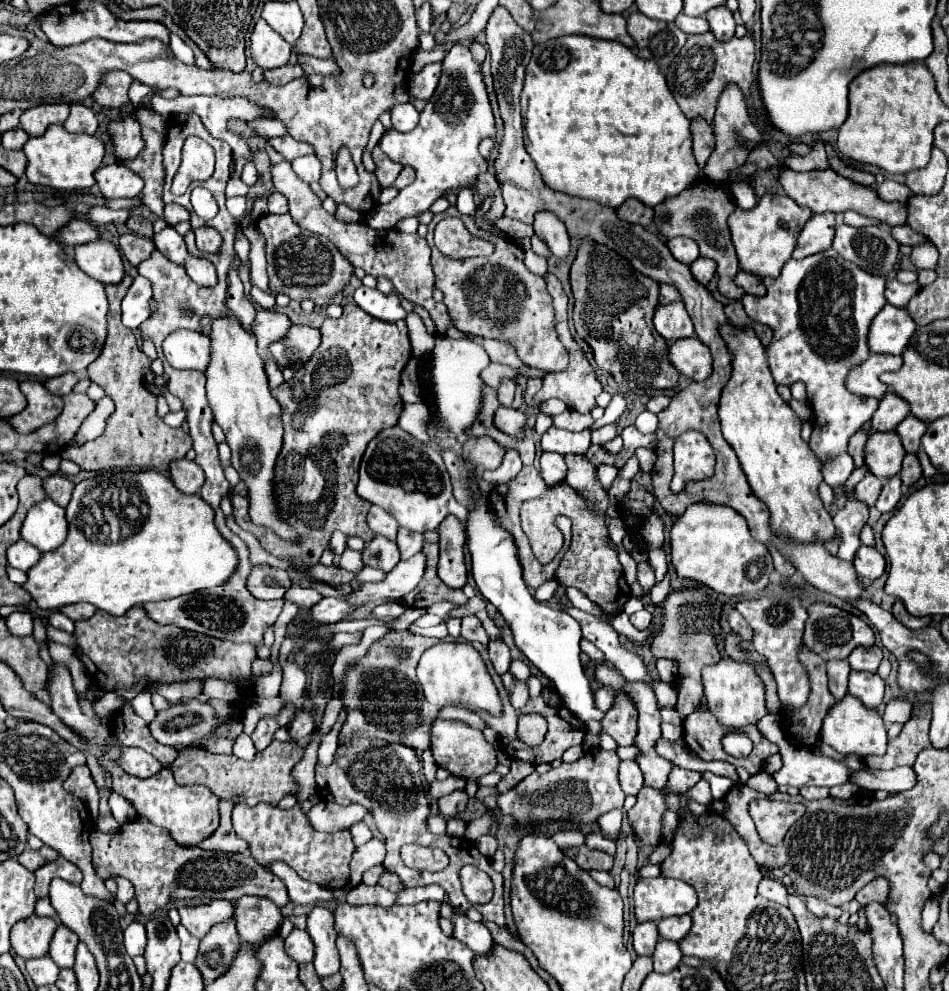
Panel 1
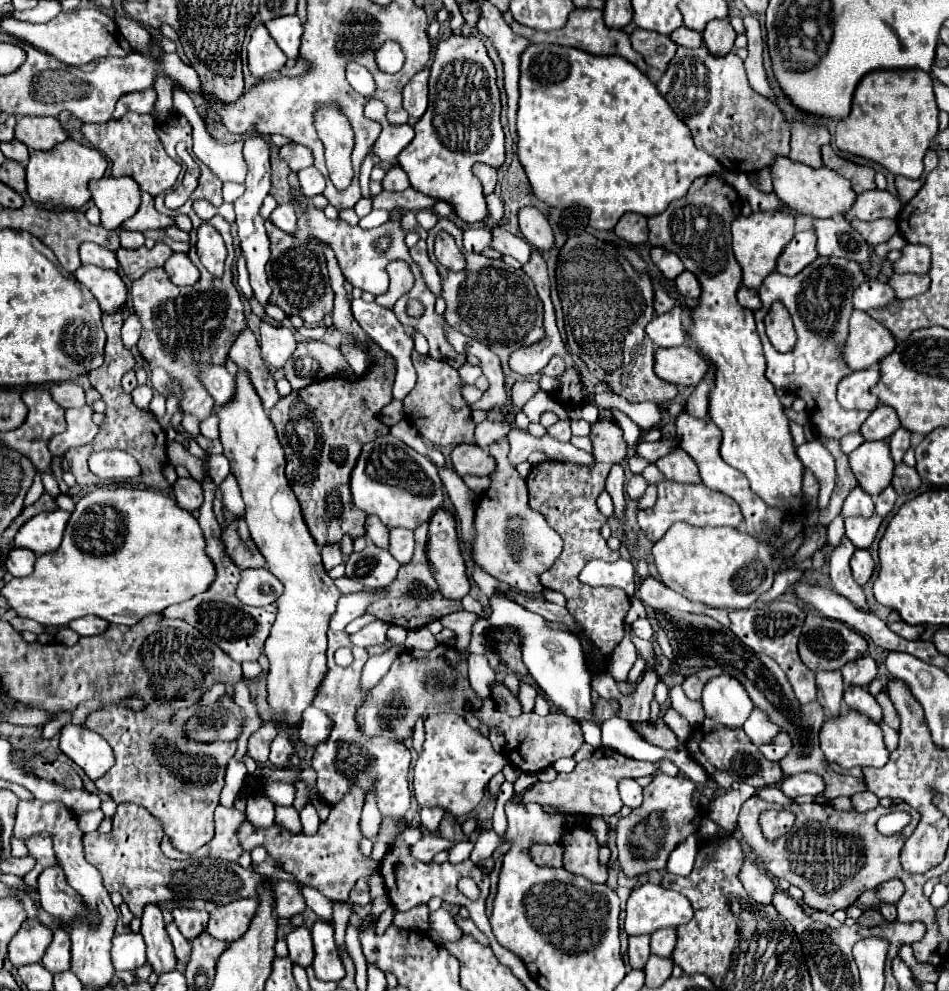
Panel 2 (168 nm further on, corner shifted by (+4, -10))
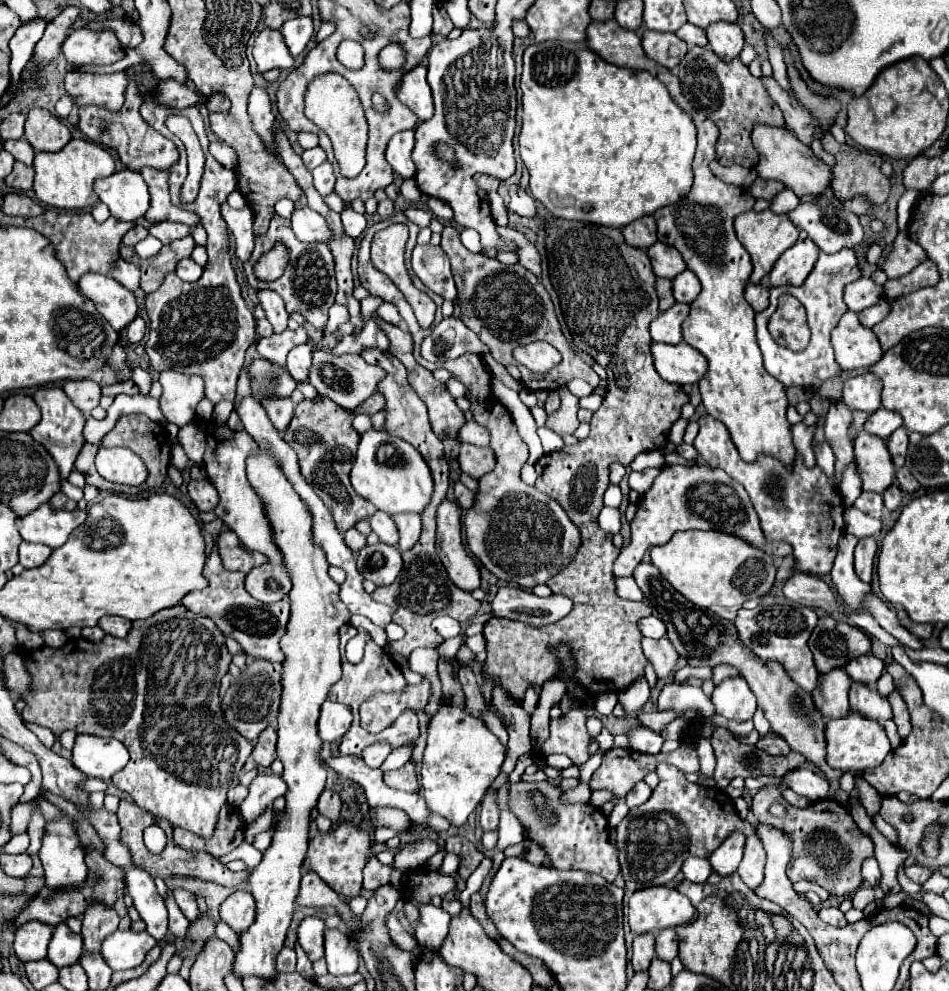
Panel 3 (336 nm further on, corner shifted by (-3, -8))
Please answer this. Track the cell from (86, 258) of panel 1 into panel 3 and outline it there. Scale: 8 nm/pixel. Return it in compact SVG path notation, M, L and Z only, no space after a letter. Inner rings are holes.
M87 273L79 281L79 289L95 303L97 311L109 321L115 331L125 329L137 317L135 295L119 285L113 277Z

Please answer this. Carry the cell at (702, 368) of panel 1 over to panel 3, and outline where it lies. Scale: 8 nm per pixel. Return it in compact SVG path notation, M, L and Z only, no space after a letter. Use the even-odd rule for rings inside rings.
M679 343L679 345L651 345L653 365L661 379L675 385L687 385L697 383L705 371L707 371L707 359L699 355L691 345Z

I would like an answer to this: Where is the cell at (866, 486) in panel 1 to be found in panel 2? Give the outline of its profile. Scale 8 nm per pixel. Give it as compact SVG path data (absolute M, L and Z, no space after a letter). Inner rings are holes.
M860 487L852 489L852 493L844 501L842 515L844 517L872 517L874 515L874 501L872 501L872 497Z

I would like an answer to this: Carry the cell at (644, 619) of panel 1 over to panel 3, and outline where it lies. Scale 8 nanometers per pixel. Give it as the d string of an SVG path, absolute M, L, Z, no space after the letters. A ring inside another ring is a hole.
M649 615L645 619L639 621L639 631L645 635L645 637L651 637L651 639L661 639L665 637L665 623L655 617L655 615Z

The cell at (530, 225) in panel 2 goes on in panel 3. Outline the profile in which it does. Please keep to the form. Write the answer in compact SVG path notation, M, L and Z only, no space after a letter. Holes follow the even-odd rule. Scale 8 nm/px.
M513 183L509 187L509 205L507 209L517 213L517 215L525 215L525 217L535 217L535 201L531 195L527 195L527 191L519 185L519 183Z

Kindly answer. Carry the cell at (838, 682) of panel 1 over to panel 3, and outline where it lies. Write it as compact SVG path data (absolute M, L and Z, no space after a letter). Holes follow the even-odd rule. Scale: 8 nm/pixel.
M833 669L819 677L819 687L815 687L811 697L815 699L815 707L819 707L825 721L849 713L849 699L847 699L849 685L851 679L845 673L845 669Z

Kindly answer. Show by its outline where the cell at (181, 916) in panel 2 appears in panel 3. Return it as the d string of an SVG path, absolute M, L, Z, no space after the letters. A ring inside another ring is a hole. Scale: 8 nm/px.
M179 887L179 889L175 889L175 891L173 891L173 895L175 895L175 901L177 901L179 909L183 911L183 915L185 915L189 921L195 921L195 919L197 919L197 915L199 915L195 895L193 895L191 891L187 891L187 889L181 889L181 887Z

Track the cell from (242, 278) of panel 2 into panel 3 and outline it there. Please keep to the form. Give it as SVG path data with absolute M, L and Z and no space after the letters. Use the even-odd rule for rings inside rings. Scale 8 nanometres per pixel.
M227 203L221 207L221 215L233 235L235 241L235 253L241 261L247 261L253 253L253 213L251 209L233 209Z

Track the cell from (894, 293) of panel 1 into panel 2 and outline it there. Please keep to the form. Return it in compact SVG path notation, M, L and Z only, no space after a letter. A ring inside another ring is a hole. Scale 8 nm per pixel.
M876 279L862 283L854 291L854 307L862 311L872 311L872 309L884 309L892 301L896 301L894 289L888 283L880 283Z

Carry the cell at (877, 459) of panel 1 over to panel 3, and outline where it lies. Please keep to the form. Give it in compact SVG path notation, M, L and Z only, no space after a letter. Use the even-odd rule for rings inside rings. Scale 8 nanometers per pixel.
M859 431L855 437L855 463L863 491L883 493L895 481L895 465L889 457L887 443L877 435Z

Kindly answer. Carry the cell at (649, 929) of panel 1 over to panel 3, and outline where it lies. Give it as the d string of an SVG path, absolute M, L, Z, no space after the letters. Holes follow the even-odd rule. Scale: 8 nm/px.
M651 933L635 935L635 939L633 939L633 955L631 955L633 969L635 971L647 971L653 957L655 957L655 937Z

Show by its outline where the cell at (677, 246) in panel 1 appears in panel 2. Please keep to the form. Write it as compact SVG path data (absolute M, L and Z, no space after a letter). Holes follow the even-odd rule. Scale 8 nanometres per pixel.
M654 247L650 251L650 257L652 261L656 263L658 271L666 277L666 279L676 279L682 271L684 271L684 265L680 261L680 257L676 257L674 253L666 251L666 249L660 249L660 247Z

